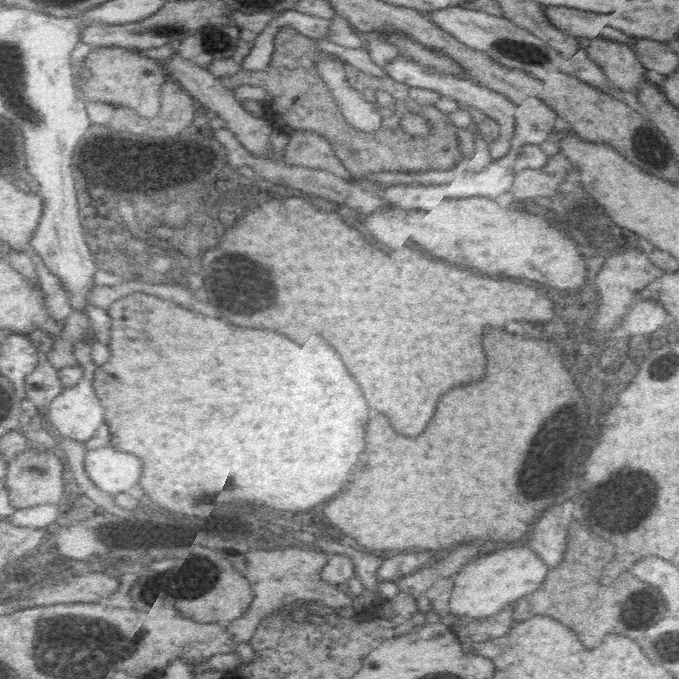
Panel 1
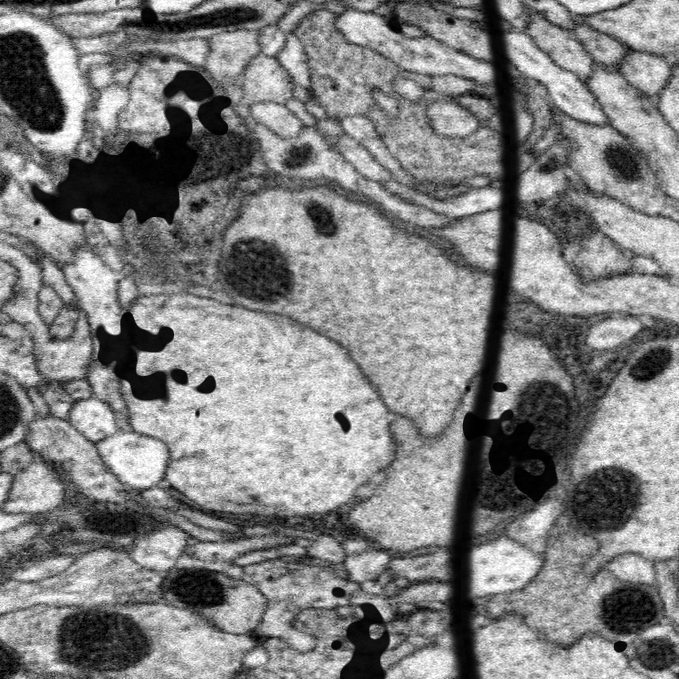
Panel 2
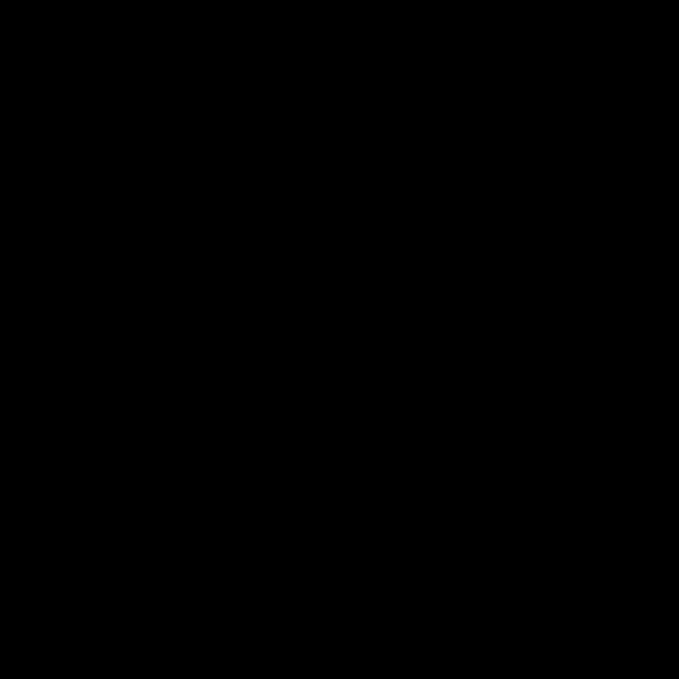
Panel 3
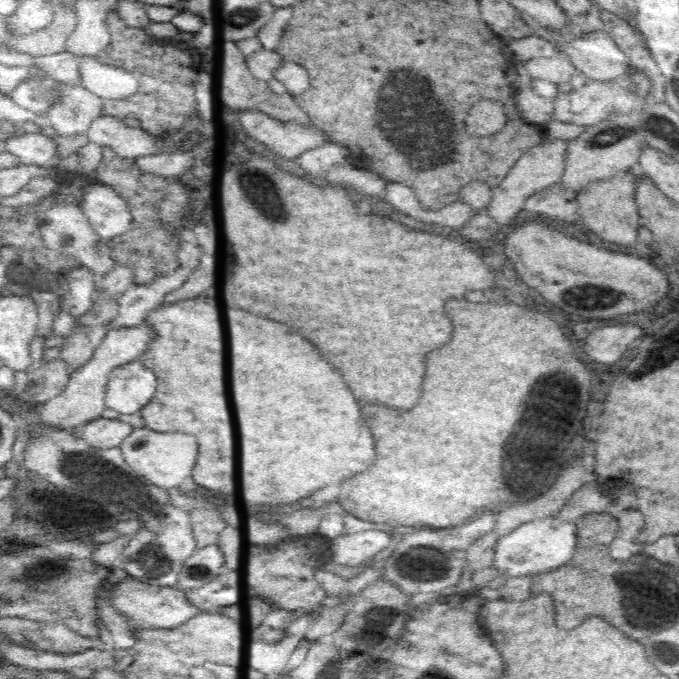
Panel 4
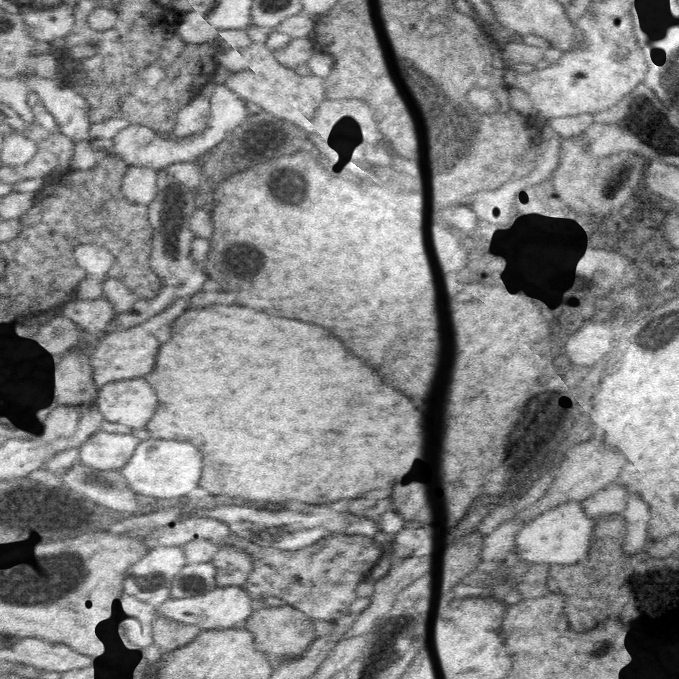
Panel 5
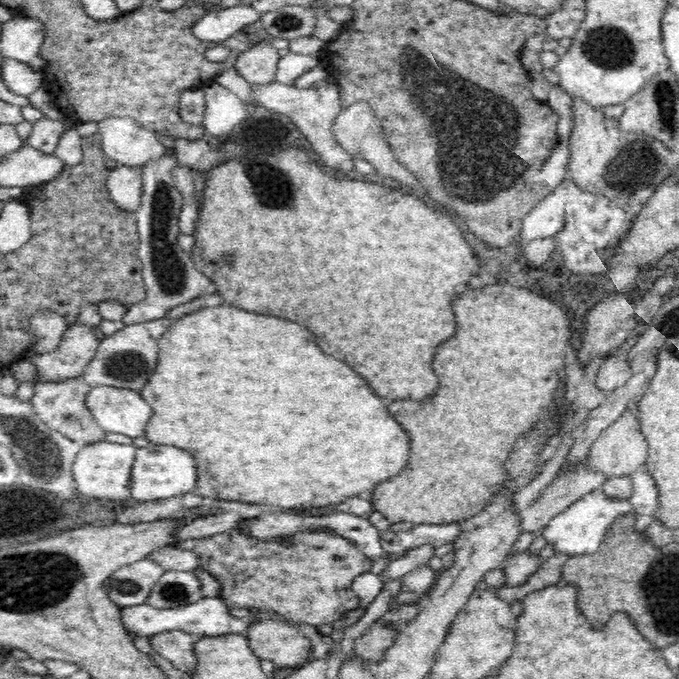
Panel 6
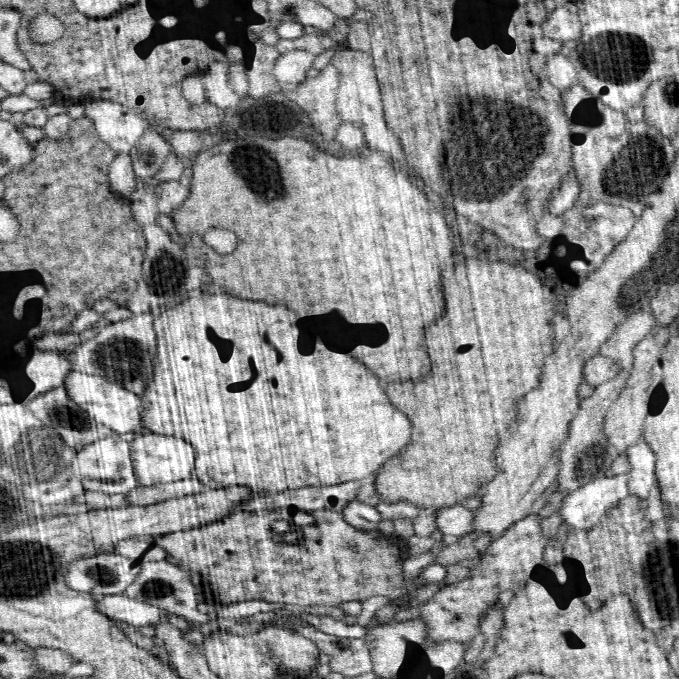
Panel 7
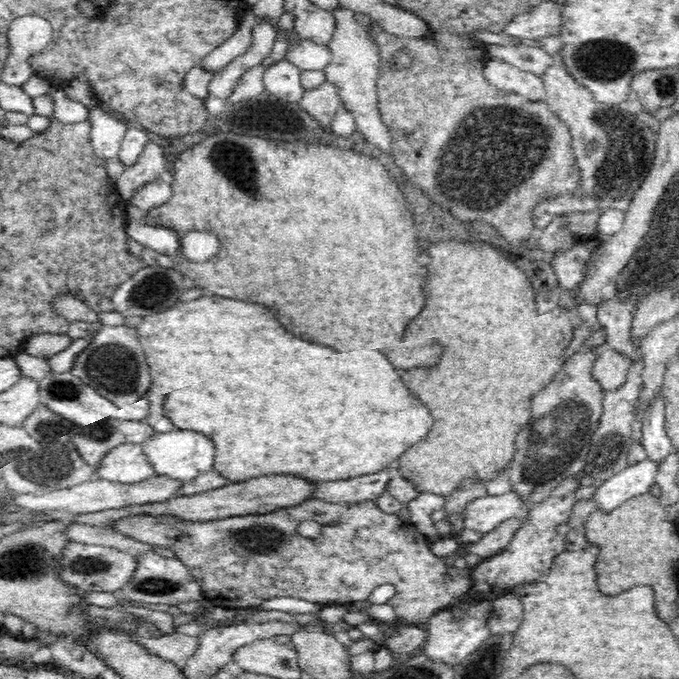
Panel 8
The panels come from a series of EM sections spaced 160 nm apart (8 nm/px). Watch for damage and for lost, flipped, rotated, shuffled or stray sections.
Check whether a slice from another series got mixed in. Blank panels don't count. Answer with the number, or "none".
none

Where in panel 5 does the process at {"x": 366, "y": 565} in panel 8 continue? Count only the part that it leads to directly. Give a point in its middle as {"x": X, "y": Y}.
{"x": 321, "y": 580}

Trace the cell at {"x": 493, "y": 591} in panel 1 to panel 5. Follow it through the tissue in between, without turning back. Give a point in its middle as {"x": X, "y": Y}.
{"x": 561, "y": 538}

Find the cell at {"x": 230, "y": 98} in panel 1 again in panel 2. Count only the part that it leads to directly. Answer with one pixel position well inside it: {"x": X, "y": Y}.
{"x": 274, "y": 115}

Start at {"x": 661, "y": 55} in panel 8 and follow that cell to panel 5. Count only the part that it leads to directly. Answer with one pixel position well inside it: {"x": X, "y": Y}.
{"x": 607, "y": 64}

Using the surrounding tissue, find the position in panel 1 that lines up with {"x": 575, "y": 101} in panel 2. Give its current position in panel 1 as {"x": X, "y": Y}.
{"x": 609, "y": 95}

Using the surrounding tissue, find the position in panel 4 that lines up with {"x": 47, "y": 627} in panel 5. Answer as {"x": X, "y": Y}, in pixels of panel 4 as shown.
{"x": 46, "y": 619}

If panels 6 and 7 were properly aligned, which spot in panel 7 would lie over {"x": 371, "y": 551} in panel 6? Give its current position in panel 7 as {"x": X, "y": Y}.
{"x": 364, "y": 540}

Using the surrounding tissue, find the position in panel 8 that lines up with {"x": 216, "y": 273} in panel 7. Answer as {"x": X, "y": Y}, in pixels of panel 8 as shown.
{"x": 202, "y": 277}

